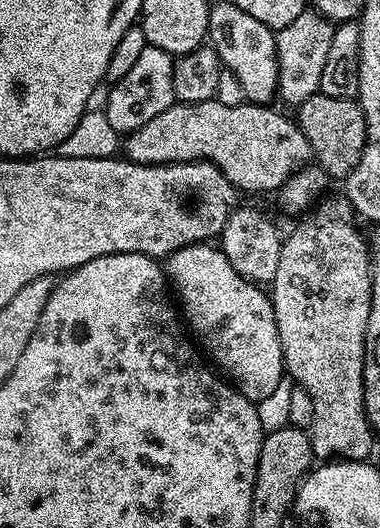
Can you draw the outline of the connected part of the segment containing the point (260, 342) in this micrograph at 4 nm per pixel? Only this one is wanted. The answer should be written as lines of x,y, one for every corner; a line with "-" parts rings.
198,241
169,254
164,262
164,273
188,326
190,321
192,334
194,329
193,337
200,346
202,341
201,349
208,358
210,353
209,361
248,401
262,402
284,376
274,303
267,291
265,294
261,285
238,275
236,268
228,264
228,256
224,256
217,245
205,242

